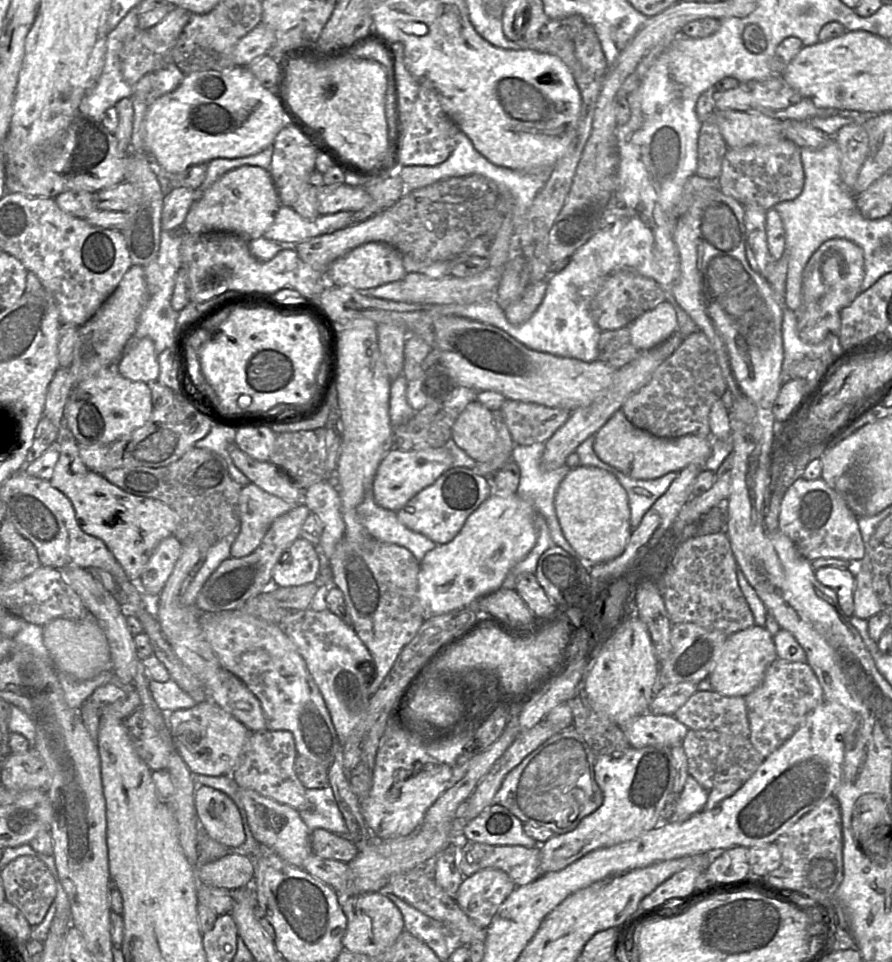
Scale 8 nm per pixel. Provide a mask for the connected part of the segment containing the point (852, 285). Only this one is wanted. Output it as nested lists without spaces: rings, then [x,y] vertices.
[[[831,239],[815,251],[803,270],[802,300],[795,311],[796,329],[802,341],[818,344],[829,334],[839,337],[840,311],[861,293],[864,275],[863,250],[849,240]]]

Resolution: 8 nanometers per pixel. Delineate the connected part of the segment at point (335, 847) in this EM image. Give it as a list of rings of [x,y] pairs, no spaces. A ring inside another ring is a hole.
[[[318,828],[311,833],[313,853],[324,859],[350,862],[359,852],[357,845],[350,839],[326,829]]]

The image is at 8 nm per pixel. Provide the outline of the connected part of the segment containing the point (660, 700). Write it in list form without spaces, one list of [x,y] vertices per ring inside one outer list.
[[[691,682],[666,686],[653,696],[648,713],[673,716],[697,689],[697,685]]]

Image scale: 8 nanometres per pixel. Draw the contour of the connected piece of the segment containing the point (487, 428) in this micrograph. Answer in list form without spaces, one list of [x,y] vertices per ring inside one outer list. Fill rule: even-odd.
[[[476,400],[469,403],[456,418],[451,438],[476,462],[490,460],[495,455],[497,442],[492,412]]]

